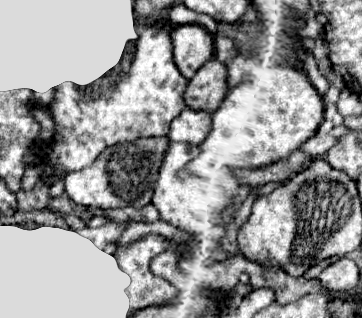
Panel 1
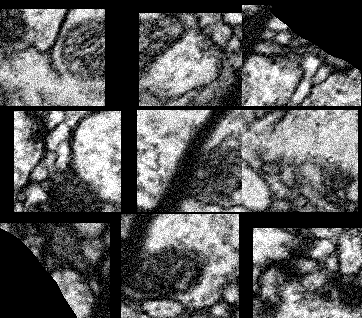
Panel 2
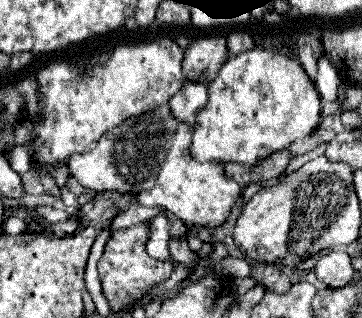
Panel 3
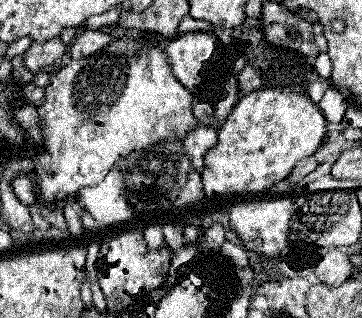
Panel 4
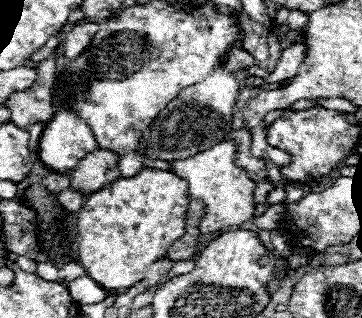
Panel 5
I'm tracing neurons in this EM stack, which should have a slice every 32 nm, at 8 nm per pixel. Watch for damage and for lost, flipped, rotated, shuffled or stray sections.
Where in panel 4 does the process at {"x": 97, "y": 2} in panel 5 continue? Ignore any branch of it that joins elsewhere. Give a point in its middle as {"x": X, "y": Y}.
{"x": 43, "y": 58}

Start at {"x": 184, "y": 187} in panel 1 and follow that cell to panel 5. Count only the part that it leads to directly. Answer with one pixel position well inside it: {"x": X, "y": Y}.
{"x": 224, "y": 188}

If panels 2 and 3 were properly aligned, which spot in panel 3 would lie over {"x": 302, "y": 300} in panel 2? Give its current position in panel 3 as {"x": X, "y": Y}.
{"x": 6, "y": 99}

